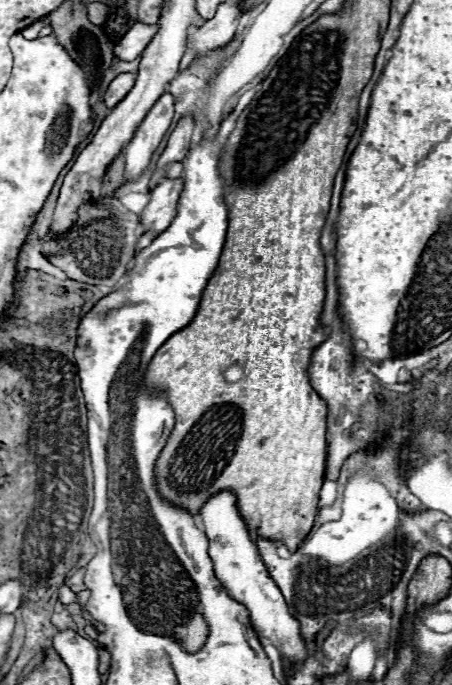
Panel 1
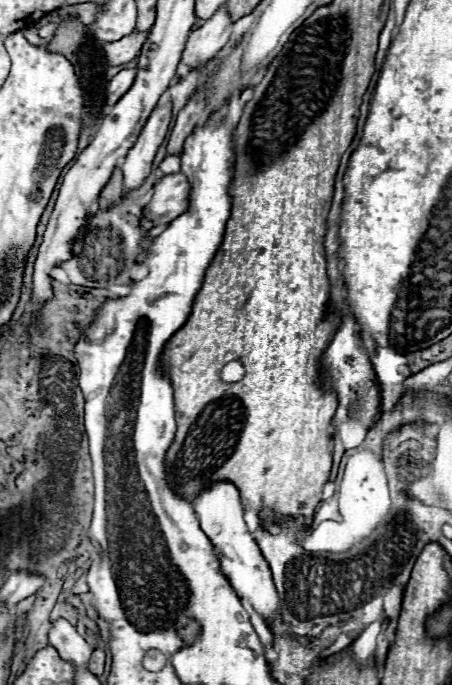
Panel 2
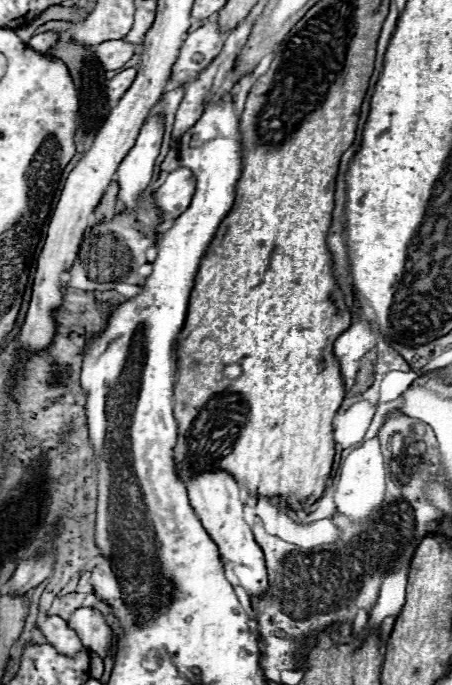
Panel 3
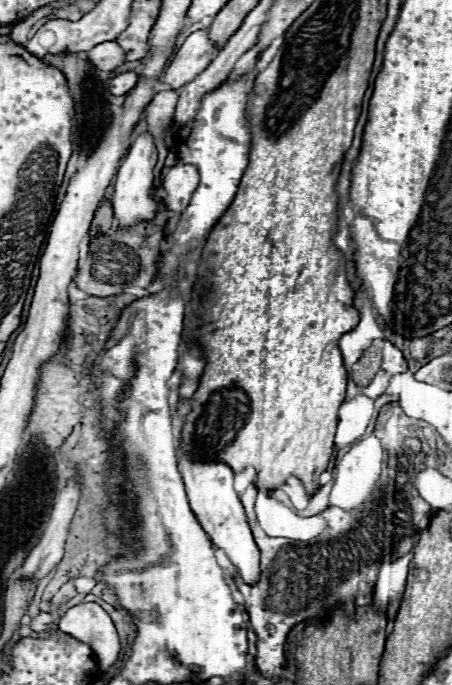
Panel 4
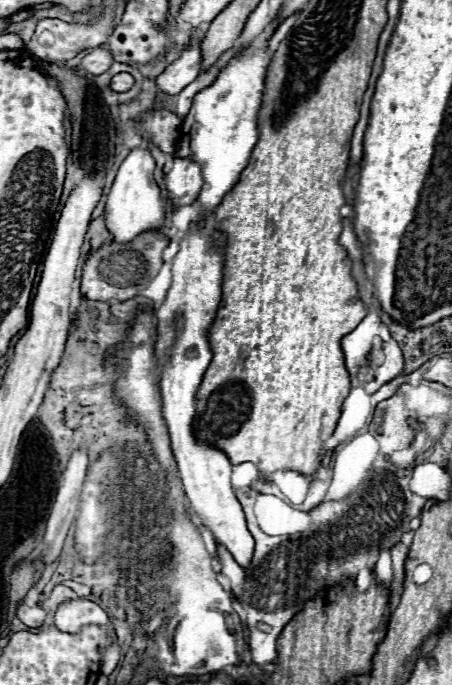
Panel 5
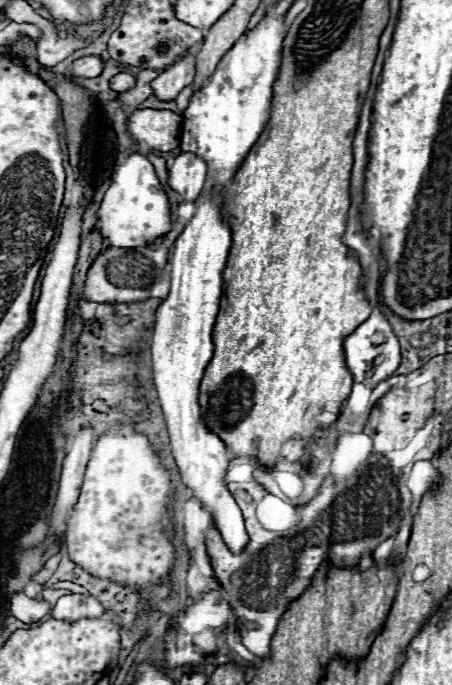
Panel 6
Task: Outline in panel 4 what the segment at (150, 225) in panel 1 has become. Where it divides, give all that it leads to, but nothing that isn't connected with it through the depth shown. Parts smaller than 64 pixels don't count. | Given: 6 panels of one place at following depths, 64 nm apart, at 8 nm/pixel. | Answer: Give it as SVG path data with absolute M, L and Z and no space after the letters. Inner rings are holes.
M178 162L176 166L170 168L170 172L164 178L164 190L166 190L166 198L164 204L172 210L172 212L182 212L186 210L186 206L190 204L192 194L196 192L200 184L200 176L196 166L192 164L182 164Z

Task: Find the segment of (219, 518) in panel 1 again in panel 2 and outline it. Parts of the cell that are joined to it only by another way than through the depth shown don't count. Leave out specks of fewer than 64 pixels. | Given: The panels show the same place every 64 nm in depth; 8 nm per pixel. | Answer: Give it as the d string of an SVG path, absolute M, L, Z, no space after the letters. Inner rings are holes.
M226 480L206 484L194 496L192 504L194 504L194 510L198 514L202 530L206 532L206 536L214 544L216 556L220 560L220 568L222 568L224 576L228 578L228 582L232 584L232 588L238 592L238 596L246 596L250 600L250 604L254 606L254 610L266 622L274 620L274 616L278 616L278 592L274 588L268 562L264 560L256 540L248 532L248 526L244 524L244 518L242 518L244 506L240 502L238 488Z

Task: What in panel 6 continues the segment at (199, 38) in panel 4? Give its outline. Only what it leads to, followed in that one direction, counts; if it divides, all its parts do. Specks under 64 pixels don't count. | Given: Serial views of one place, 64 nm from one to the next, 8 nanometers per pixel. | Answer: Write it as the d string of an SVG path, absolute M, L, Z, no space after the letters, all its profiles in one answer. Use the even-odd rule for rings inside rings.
M194 56L182 60L182 64L174 64L170 72L162 72L156 80L152 80L152 92L160 102L172 102L180 94L182 88L190 86L194 80Z

